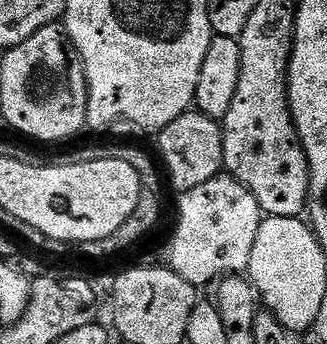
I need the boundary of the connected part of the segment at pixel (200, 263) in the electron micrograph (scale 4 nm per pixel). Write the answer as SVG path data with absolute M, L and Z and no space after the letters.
M220 173L213 181L205 181L205 185L197 185L197 189L182 192L178 198L179 220L167 247L166 266L197 289L224 277L242 276L253 257L253 244L265 218L257 205L257 197L253 197L241 181Z

